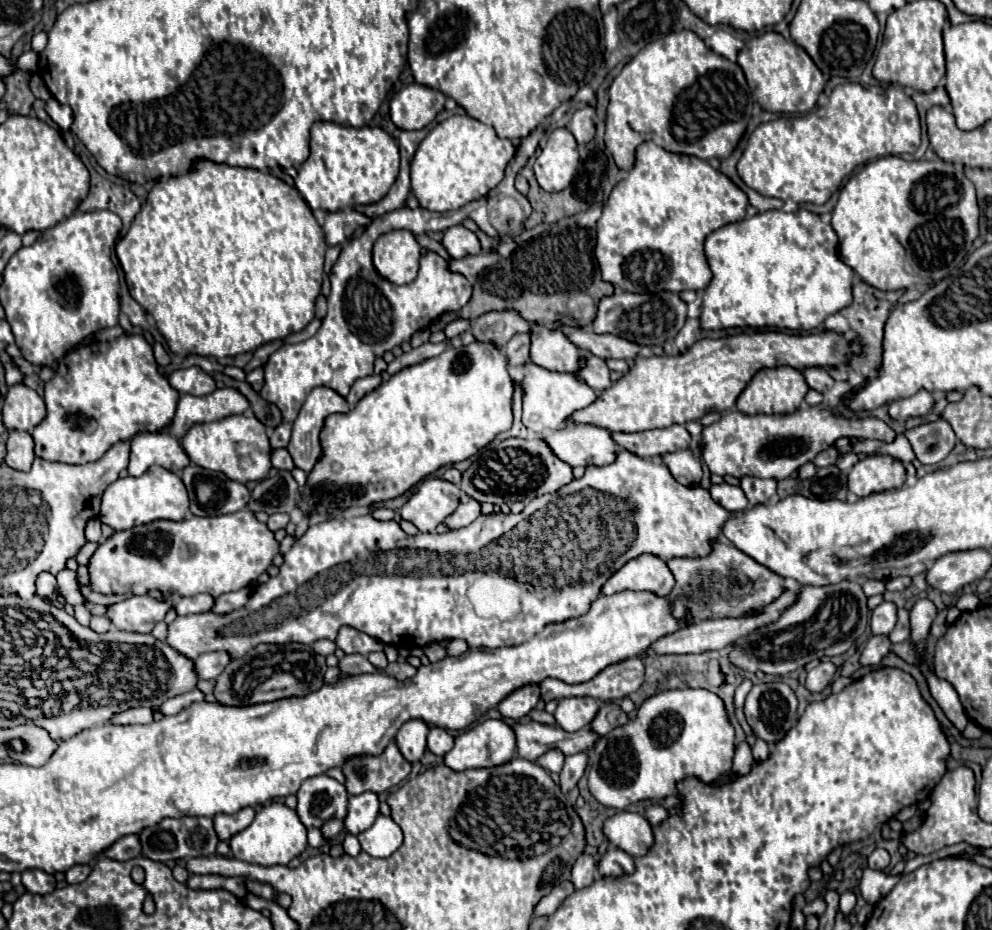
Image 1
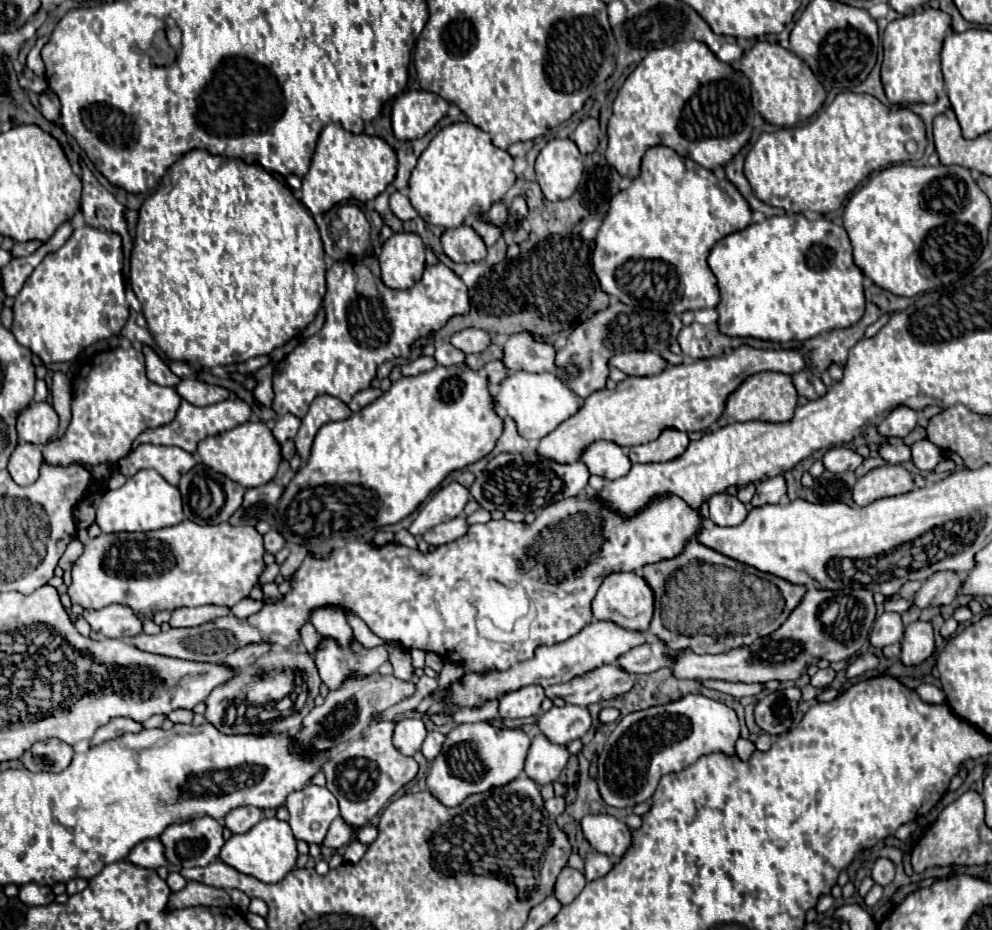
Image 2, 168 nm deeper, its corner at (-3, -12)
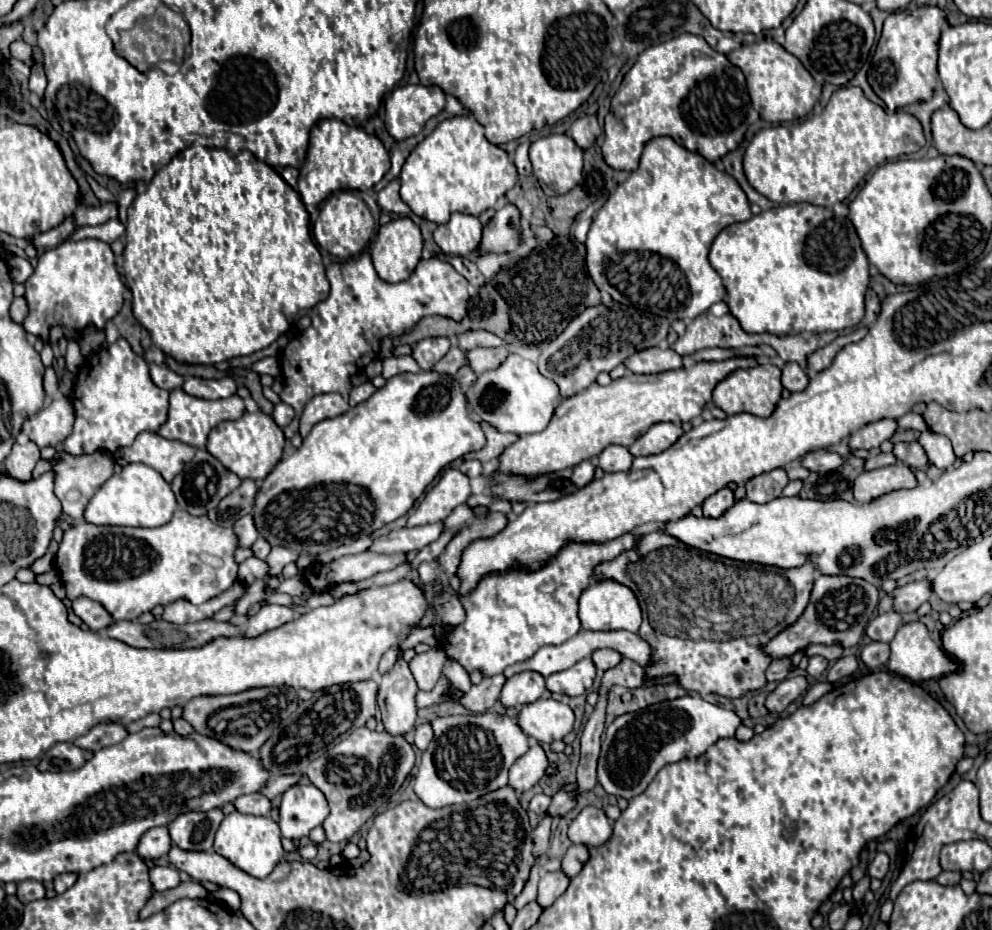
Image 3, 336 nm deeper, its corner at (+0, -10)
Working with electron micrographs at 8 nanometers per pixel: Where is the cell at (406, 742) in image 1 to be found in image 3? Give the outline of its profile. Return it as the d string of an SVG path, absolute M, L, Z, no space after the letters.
M398 658L394 668L380 678L378 708L382 712L382 724L390 736L406 736L416 724L414 696L418 686L412 678L408 662Z

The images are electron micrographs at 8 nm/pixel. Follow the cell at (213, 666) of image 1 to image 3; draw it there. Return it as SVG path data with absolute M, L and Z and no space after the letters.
M264 606L260 608L260 612L256 612L254 616L250 616L248 626L244 630L246 638L256 638L262 636L264 632L276 630L280 626L284 626L286 622L294 620L294 612L286 606Z

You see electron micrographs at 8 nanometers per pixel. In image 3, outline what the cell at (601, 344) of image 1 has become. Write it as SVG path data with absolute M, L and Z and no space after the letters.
M648 348L632 354L626 360L626 368L634 374L656 374L664 370L674 370L682 366L682 358L672 350L660 350L660 348Z

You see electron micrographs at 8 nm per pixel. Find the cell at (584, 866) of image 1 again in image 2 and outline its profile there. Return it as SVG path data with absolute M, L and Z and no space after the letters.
M563 868L563 872L559 872L557 882L555 882L555 898L561 904L569 904L577 898L577 894L583 890L585 886L585 876L579 870L573 868Z

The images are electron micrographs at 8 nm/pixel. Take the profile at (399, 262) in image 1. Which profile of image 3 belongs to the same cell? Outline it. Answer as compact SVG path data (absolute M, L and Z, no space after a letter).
M398 218L380 226L372 246L372 260L382 280L404 282L420 262L422 234L410 218Z

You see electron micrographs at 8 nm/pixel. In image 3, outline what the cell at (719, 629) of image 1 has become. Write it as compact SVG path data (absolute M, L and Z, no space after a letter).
M604 648L604 650L596 650L596 652L592 654L592 660L594 660L598 672L606 672L606 670L618 666L618 664L622 662L622 658L624 658L624 656L622 656L620 652L616 652L616 650L608 650L608 648Z

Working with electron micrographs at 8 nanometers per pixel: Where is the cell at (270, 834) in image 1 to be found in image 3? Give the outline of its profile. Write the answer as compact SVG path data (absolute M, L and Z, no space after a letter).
M240 812L228 814L218 832L216 832L216 842L214 842L214 852L224 856L228 862L244 870L246 874L254 878L266 878L276 864L284 858L284 848L282 848L282 836L280 836L280 826L274 822L270 816L246 816Z

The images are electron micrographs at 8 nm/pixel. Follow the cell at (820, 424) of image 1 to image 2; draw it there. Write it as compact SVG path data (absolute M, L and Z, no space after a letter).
M897 442L897 448L891 446L891 444L883 444L879 454L889 464L903 464L903 462L911 460L911 448L907 444L903 444L903 442Z

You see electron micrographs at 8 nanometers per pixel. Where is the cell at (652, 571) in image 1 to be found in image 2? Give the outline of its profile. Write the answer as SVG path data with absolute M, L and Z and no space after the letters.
M623 572L623 574L611 574L603 580L595 600L591 602L591 612L595 620L611 620L619 624L621 628L633 630L633 632L647 632L651 616L653 616L653 592L643 580L643 576L635 572Z

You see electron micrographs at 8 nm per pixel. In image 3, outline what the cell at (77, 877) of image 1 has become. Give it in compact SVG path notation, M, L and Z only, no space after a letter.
M58 874L58 876L54 878L54 888L56 888L58 894L62 894L62 892L66 892L68 888L72 888L72 886L76 884L76 880L78 880L78 874Z

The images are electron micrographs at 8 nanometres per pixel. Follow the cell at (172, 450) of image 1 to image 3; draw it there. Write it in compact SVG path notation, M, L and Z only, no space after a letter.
M140 432L132 446L120 448L114 454L114 460L120 466L142 462L158 470L166 482L172 482L172 478L184 468L184 464L194 458L194 452L196 450L188 444L160 438L154 432Z

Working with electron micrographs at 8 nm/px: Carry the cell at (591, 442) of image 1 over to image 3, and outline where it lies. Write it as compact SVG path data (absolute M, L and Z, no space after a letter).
M608 446L598 454L598 466L604 472L626 472L632 466L632 454L630 454L630 464L628 464L626 446Z

